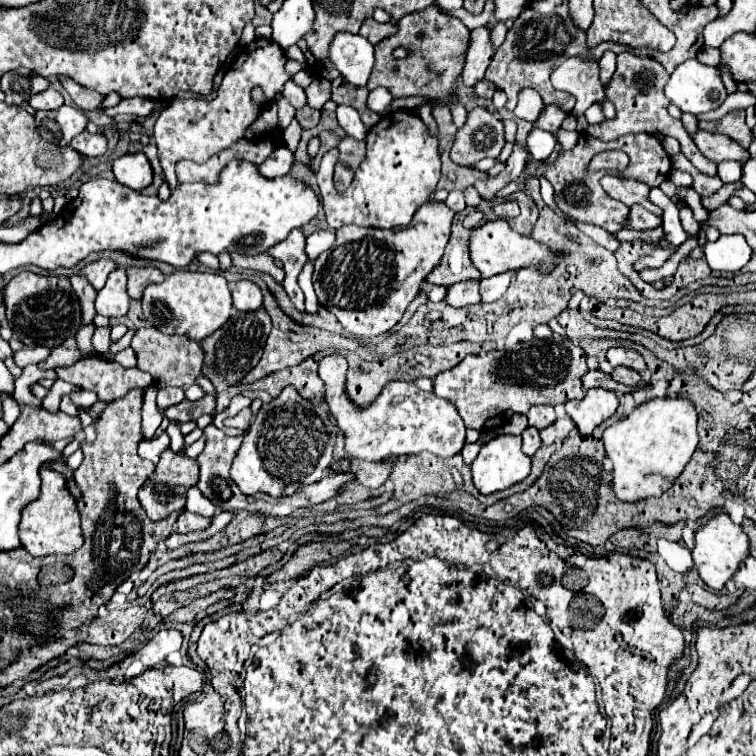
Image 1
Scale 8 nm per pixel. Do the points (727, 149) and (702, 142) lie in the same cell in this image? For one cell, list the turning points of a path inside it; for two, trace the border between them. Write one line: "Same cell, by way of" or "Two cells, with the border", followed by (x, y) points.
Same cell, by way of (714, 146)

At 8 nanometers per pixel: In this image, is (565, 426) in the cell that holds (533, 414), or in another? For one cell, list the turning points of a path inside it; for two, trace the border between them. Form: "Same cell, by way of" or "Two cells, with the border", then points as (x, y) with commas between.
Two cells, with the border (540, 431), (551, 426), (551, 424), (553, 424), (553, 422), (555, 422), (555, 420), (557, 420), (558, 418)

